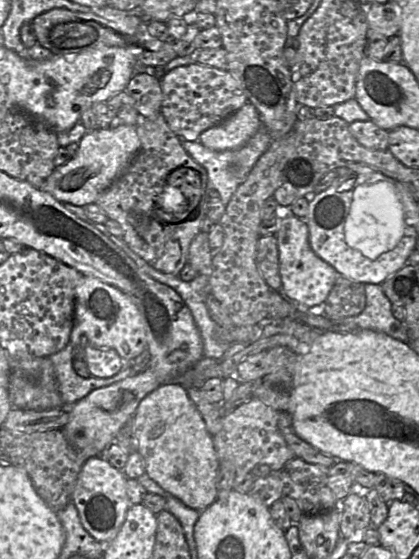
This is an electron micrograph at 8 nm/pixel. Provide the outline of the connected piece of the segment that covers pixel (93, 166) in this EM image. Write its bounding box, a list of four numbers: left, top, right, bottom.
[39,125,140,207]

